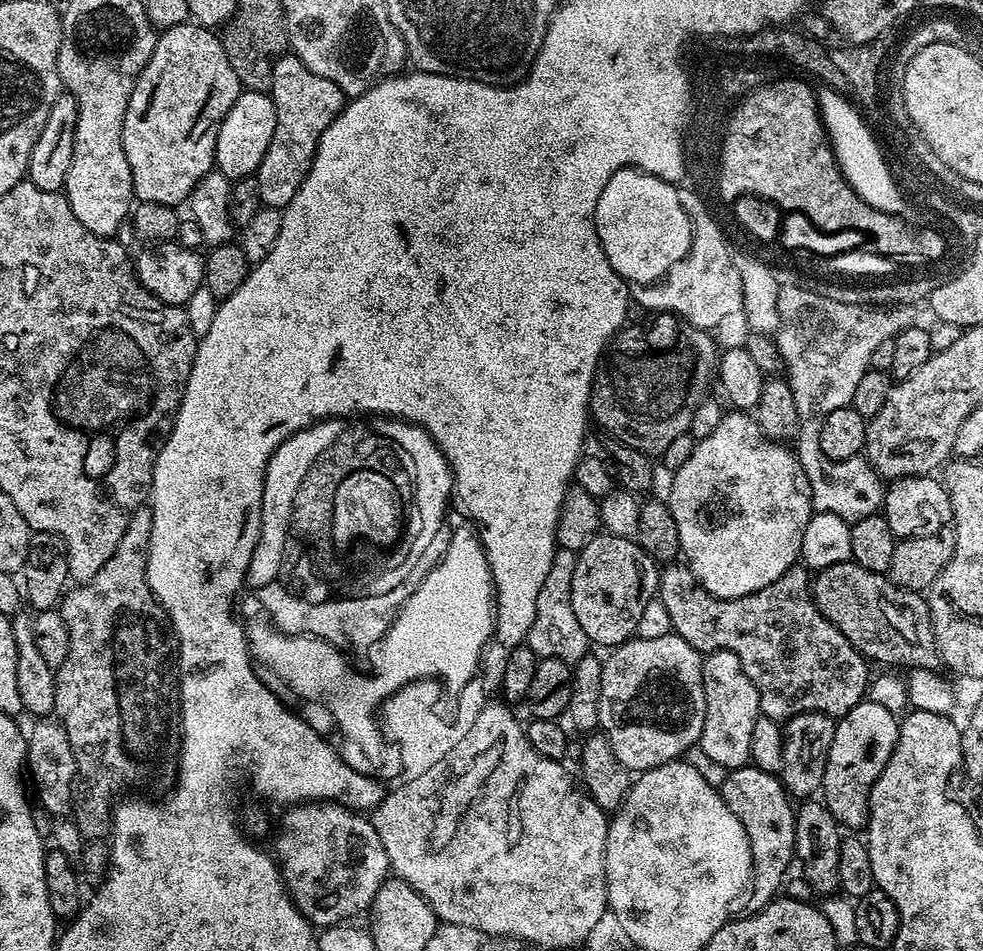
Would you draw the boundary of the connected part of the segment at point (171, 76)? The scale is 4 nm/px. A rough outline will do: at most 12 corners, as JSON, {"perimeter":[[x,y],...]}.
{"perimeter":[[163,29],[126,106],[137,201],[213,171],[242,89],[223,39]]}

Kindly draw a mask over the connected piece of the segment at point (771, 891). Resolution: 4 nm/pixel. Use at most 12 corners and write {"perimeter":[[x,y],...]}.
{"perimeter":[[731,769],[718,791],[746,830],[747,911],[794,864],[793,801],[773,773]]}

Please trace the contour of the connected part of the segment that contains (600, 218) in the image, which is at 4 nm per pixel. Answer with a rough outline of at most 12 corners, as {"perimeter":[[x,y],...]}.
{"perimeter":[[623,168],[596,233],[614,270],[651,286],[694,254],[690,202],[673,181]]}

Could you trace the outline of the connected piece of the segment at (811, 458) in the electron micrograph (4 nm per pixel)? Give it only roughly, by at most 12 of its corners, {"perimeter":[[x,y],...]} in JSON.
{"perimeter":[[785,284],[774,333],[813,509],[848,523],[886,491],[863,455],[827,460],[830,410],[913,309]]}

